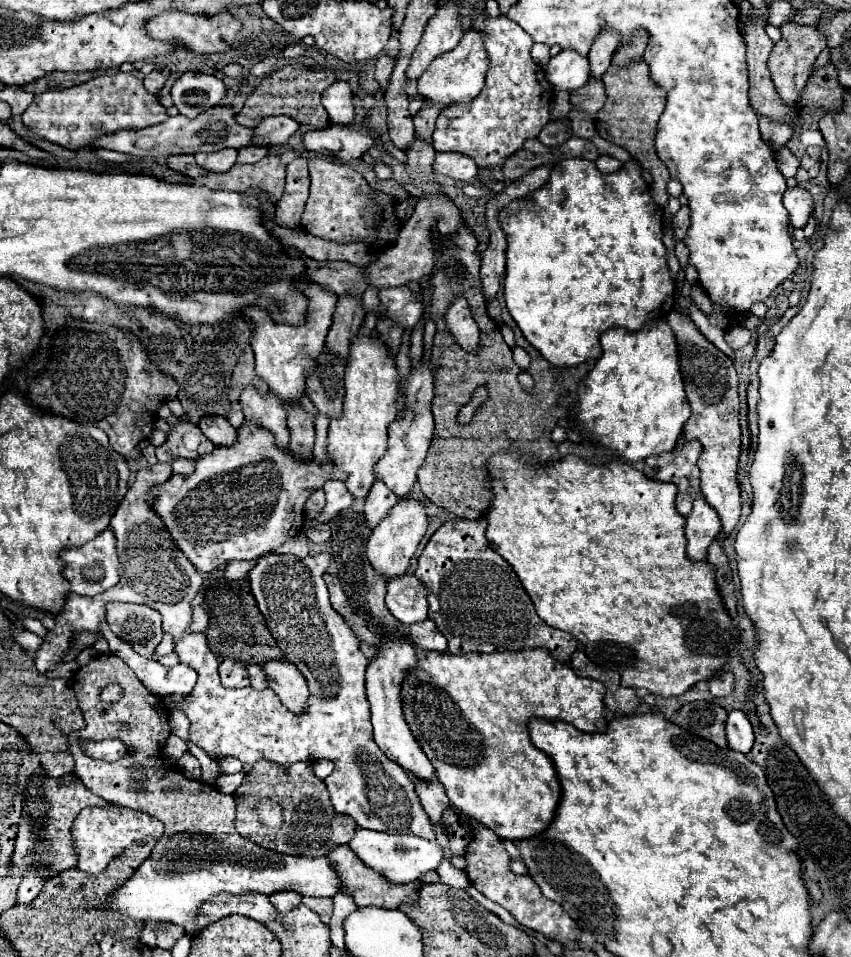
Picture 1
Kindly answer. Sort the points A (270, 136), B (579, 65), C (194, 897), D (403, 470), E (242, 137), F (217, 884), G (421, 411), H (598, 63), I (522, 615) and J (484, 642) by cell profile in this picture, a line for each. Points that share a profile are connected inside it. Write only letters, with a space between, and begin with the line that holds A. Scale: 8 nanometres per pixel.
A
B
C F
D G
E
H
I J

